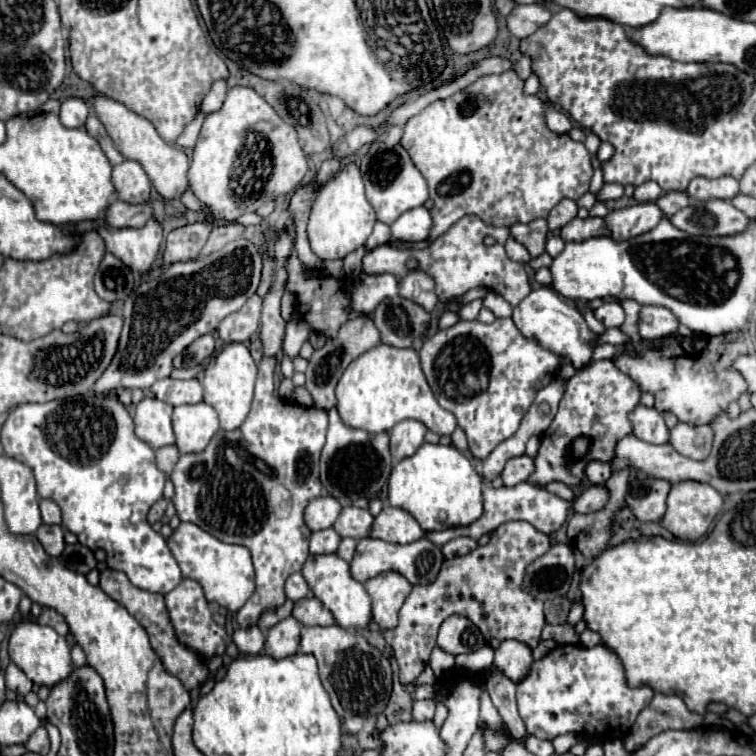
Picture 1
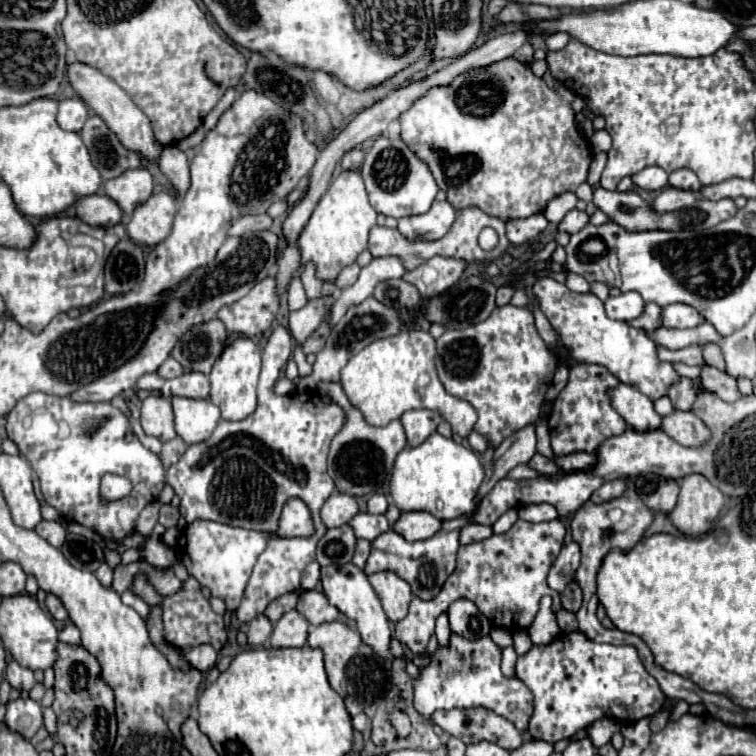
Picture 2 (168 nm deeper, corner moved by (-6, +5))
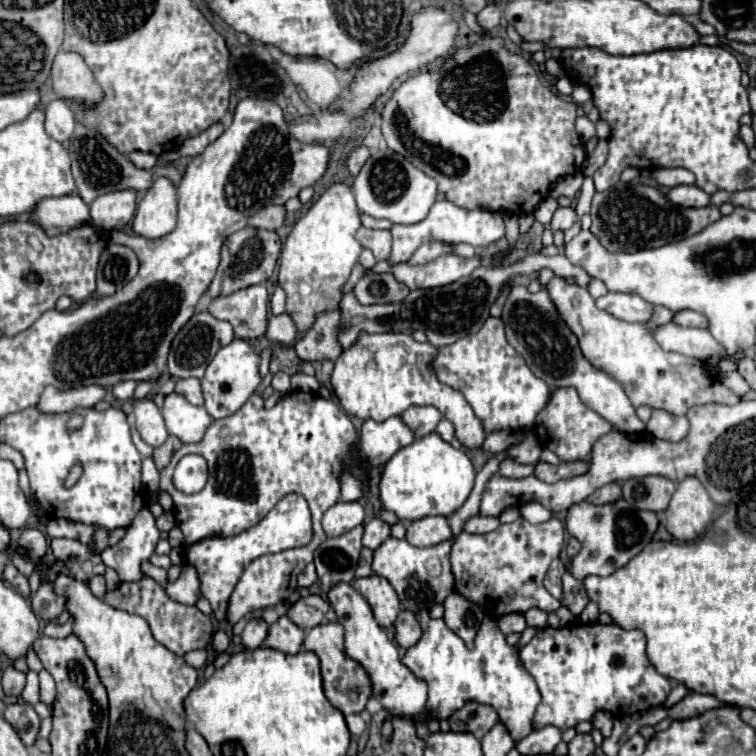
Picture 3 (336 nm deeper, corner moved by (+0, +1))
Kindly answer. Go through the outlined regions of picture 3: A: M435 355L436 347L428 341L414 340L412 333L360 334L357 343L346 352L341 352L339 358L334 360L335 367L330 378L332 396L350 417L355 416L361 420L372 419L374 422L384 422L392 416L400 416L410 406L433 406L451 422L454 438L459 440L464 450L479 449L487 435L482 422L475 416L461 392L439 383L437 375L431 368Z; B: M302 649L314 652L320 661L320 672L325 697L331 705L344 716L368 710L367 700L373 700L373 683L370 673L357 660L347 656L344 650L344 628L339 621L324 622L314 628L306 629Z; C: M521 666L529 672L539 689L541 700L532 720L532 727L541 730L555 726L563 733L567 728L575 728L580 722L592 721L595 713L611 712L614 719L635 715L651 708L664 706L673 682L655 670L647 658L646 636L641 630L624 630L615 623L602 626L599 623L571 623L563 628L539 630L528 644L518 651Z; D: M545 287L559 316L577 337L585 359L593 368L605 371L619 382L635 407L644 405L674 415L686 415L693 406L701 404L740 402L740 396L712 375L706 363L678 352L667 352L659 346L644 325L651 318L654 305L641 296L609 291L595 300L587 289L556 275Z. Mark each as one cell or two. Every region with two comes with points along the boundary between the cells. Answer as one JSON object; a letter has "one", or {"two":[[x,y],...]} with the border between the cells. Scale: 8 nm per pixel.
{"A":"one","B":"one","C":"one","D":{"two":[[596,300],[595,304],[598,307],[612,315],[625,321],[639,322],[643,325]]}}

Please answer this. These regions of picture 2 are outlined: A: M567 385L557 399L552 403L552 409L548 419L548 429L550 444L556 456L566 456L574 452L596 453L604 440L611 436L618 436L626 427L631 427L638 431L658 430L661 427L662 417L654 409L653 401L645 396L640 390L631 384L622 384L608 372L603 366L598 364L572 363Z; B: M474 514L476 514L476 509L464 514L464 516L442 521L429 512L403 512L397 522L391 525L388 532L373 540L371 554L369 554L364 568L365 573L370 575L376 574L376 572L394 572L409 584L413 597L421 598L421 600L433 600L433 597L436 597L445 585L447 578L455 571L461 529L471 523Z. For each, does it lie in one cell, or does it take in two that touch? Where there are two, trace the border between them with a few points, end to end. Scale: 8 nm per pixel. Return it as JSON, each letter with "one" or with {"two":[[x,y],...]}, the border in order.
{"A":{"two":[[620,383],[614,386],[607,395],[611,406],[628,426]]},"B":{"two":[[442,521],[438,530],[431,537],[416,541],[409,541],[400,533],[391,529]]}}

